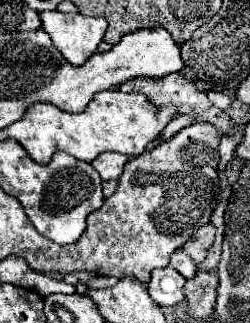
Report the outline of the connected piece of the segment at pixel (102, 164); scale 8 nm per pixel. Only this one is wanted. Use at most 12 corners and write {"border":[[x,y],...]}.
{"border":[[101,153],[91,165],[103,181],[119,179],[129,157]]}

